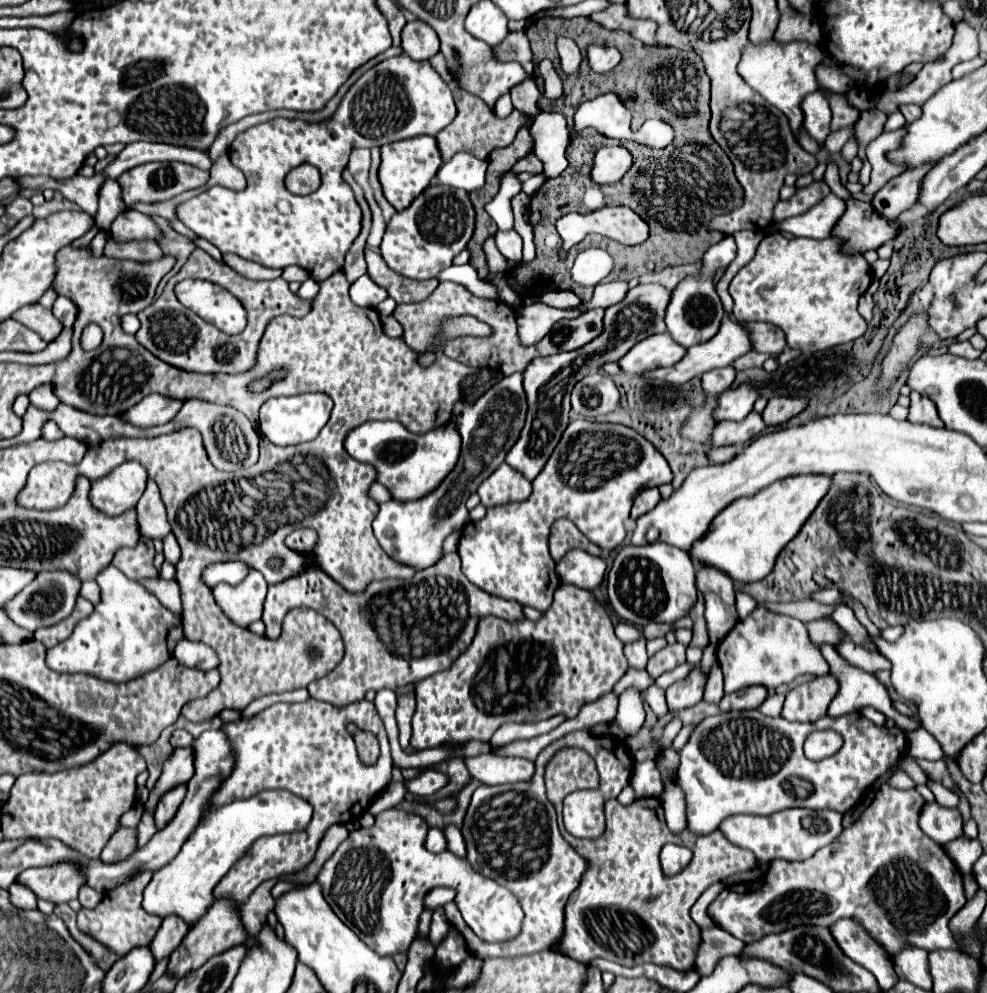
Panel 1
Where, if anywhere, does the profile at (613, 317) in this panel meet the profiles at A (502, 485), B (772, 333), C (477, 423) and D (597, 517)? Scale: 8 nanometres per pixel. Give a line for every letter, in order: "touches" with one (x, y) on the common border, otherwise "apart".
A: touches (517, 471)
B: apart
C: touches (525, 416)
D: touches (547, 461)

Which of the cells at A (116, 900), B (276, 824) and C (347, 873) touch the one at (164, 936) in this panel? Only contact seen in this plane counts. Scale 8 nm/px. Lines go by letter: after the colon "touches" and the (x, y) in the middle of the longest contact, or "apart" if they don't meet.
A: touches (157, 931)
B: touches (179, 916)
C: apart

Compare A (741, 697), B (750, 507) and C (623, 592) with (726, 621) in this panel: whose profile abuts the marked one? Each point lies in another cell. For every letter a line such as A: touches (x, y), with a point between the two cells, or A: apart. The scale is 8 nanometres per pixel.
A: apart
B: touches (719, 569)
C: touches (695, 578)

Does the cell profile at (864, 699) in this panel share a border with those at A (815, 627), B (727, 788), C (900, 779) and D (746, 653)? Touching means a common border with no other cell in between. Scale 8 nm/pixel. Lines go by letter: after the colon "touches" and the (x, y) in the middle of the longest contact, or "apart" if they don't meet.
A: touches (827, 643)
B: touches (841, 715)
C: apart
D: touches (825, 659)

